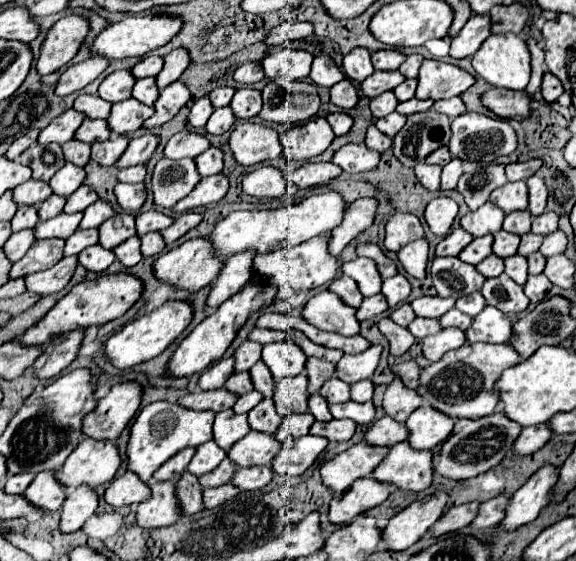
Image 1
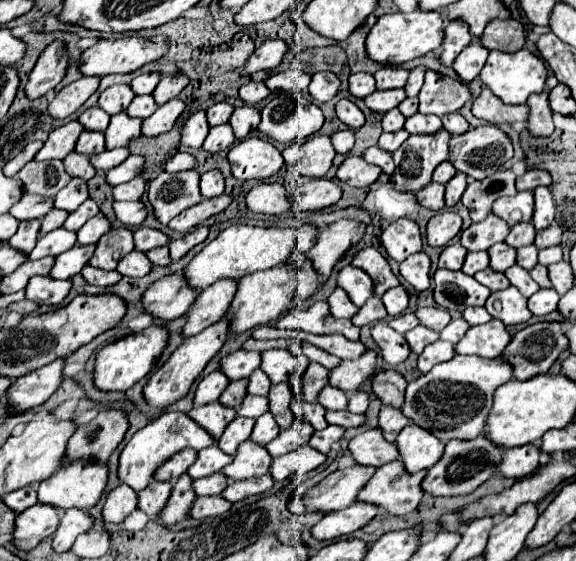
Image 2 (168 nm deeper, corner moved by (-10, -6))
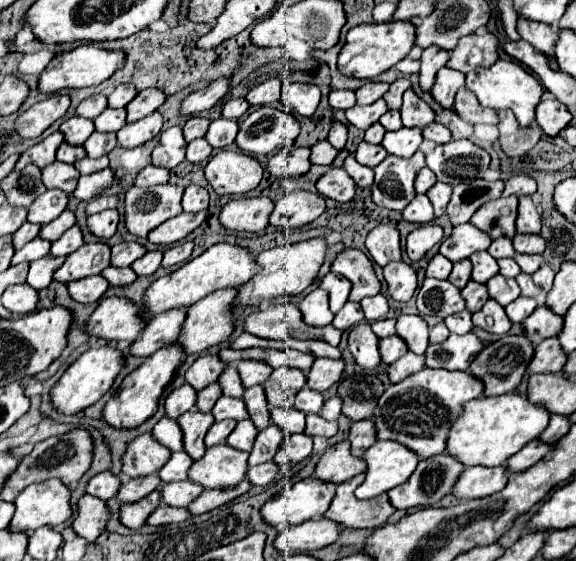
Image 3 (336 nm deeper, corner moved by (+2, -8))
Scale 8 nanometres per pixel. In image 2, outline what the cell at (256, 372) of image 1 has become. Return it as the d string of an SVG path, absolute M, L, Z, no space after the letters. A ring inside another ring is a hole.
M256 369L250 377L248 377L248 387L246 387L246 391L250 393L250 395L268 395L268 389L270 389L270 381L268 381L268 377L266 377L266 373L262 373L260 369Z

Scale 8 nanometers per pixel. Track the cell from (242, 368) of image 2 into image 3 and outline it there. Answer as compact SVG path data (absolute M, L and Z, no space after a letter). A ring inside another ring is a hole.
M202 355L188 369L186 383L190 383L196 391L200 391L200 389L208 387L210 383L216 383L226 367L228 367L228 363L220 361L218 355Z

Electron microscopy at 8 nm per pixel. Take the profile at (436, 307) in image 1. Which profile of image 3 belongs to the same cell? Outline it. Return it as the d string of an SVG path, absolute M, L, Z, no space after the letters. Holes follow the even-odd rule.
M400 315L396 323L396 333L406 339L410 351L426 353L428 347L428 323L420 315Z

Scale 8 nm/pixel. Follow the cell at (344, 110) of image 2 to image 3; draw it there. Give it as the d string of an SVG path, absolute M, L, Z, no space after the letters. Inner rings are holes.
M332 121L332 127L330 127L330 133L328 133L328 141L336 147L336 149L342 149L344 143L346 143L346 135L348 135L348 127L340 121Z

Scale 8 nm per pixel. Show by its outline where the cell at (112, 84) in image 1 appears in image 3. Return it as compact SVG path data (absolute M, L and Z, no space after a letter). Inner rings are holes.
M98 93L98 95L92 95L92 97L84 99L84 101L78 105L76 113L78 113L80 117L86 117L86 119L96 119L106 107L108 107L108 97L102 95L102 93Z

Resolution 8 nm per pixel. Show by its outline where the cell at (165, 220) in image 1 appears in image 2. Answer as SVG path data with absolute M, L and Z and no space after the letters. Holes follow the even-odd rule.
M140 227L134 231L134 249L136 251L148 253L150 249L162 247L162 245L168 245L168 237L162 231L146 229L146 227Z

